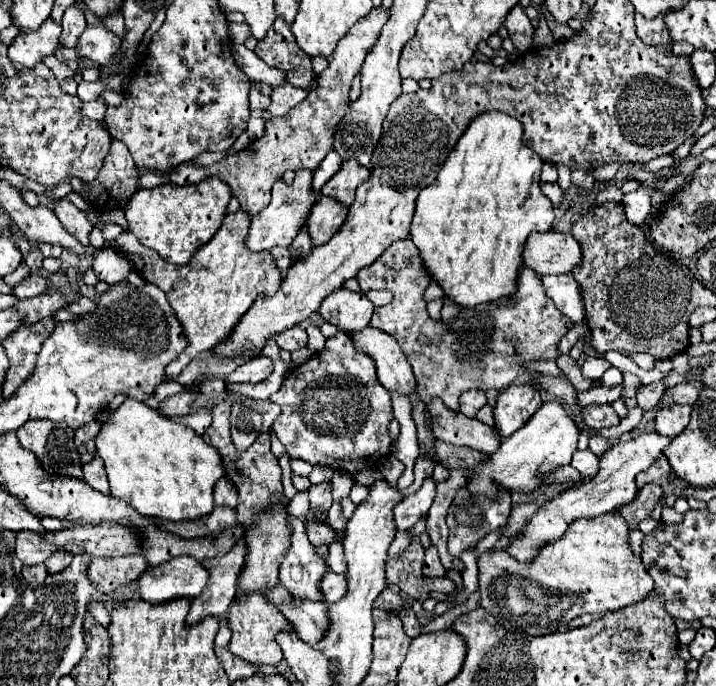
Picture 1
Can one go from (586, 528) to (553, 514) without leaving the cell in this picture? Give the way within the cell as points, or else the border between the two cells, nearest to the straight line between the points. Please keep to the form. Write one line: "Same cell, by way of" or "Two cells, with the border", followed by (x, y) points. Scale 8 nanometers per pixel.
Two cells, with the border (537, 550), (550, 541), (560, 539), (566, 532), (567, 526), (570, 526), (570, 523), (573, 523), (576, 519), (595, 519), (600, 515), (617, 511)

